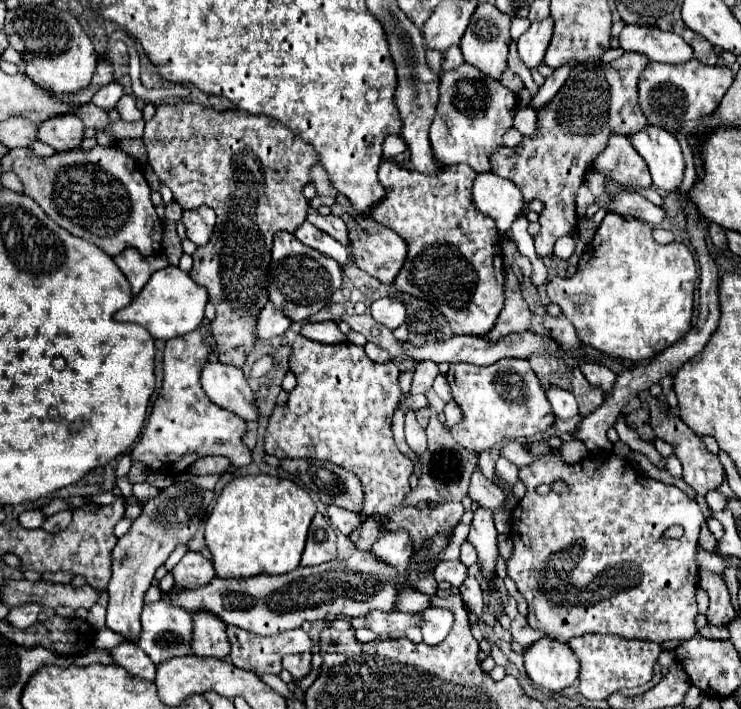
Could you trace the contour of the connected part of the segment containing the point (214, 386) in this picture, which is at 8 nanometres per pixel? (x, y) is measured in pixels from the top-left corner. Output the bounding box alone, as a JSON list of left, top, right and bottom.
[201,362,259,420]

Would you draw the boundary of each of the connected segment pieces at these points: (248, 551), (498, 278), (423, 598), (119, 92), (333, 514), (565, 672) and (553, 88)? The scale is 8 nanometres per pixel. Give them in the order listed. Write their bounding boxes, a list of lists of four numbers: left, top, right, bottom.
[[205,474,317,578],[371,162,505,336],[397,588,431,612],[91,82,125,110],[327,506,363,536],[525,636,579,692],[533,62,577,108]]

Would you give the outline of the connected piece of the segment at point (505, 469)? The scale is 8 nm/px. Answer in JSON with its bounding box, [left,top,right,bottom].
[495,456,519,486]

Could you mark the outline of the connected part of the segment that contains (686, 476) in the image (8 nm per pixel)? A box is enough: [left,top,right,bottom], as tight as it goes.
[643,392,723,494]

